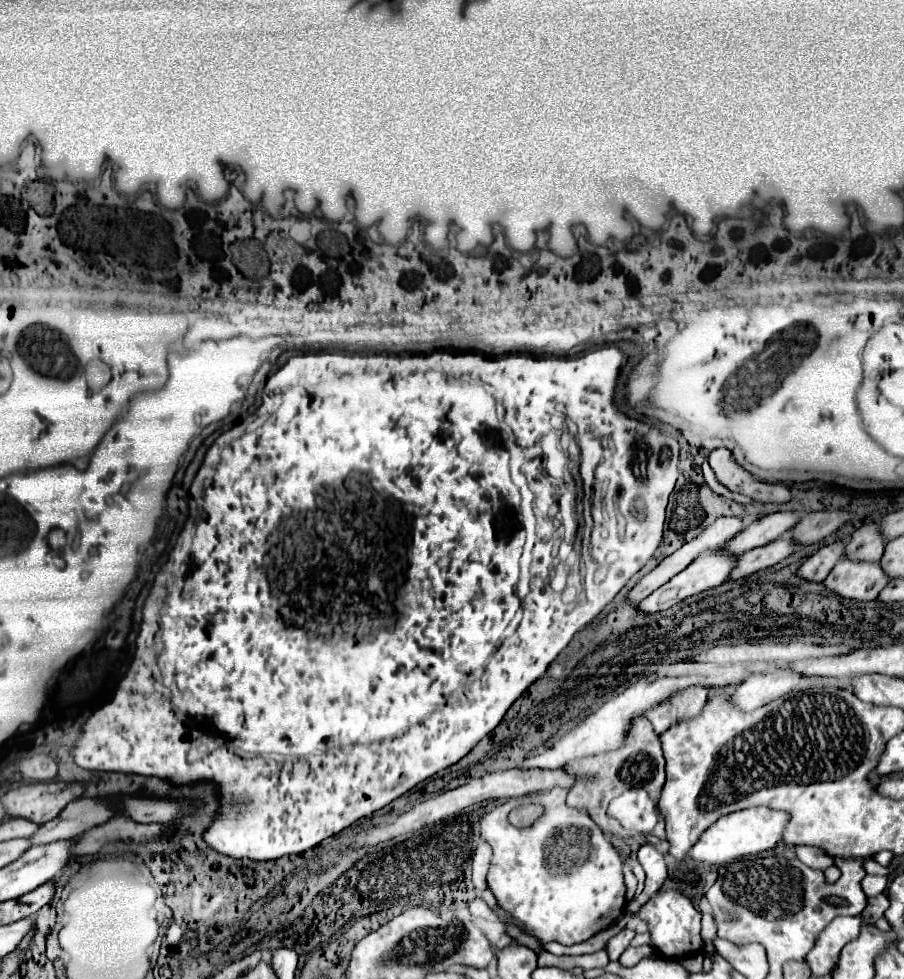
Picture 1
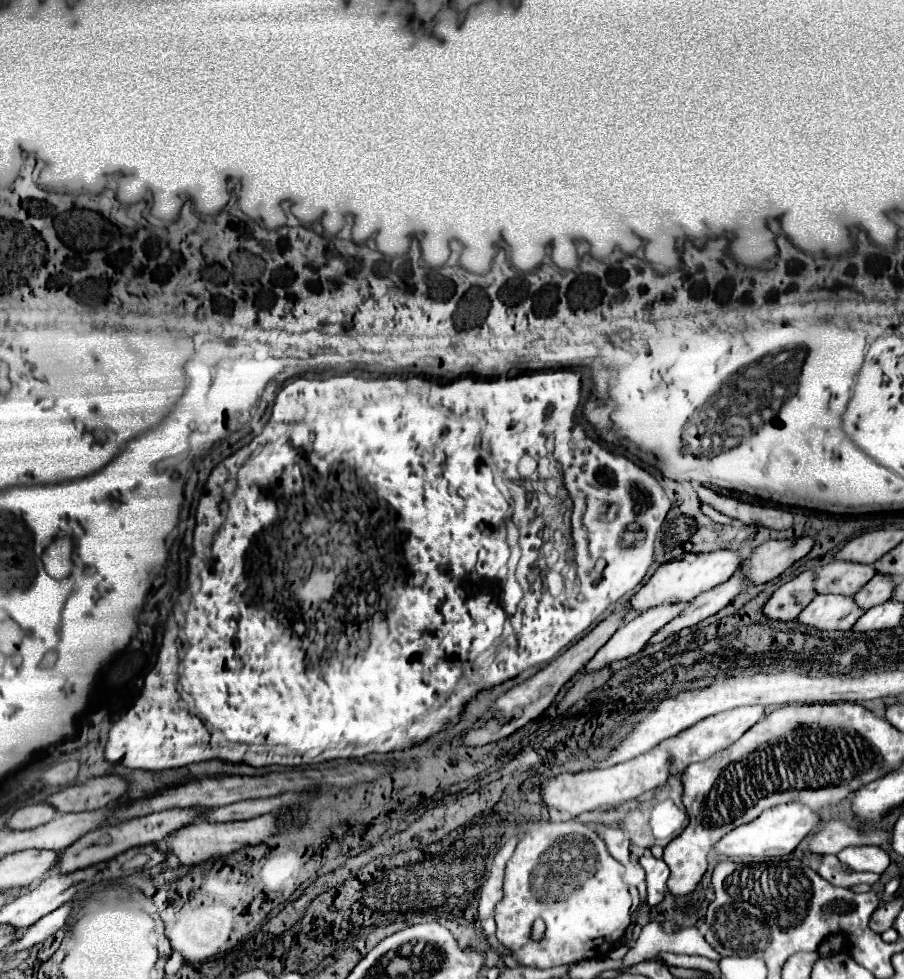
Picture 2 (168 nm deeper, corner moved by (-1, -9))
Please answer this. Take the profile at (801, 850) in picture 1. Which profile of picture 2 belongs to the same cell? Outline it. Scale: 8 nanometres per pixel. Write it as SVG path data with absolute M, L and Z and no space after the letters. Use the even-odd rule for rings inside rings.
M826 855L822 859L818 875L828 879L832 885L838 885L838 887L852 887L852 885L860 885L860 883L872 885L880 879L880 875L876 875L876 873L850 871L844 863L840 863L840 859L836 855Z

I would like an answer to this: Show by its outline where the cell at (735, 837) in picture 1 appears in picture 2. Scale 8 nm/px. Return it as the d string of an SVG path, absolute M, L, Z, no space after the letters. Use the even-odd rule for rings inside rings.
M802 803L778 805L772 809L766 809L752 823L740 825L734 831L730 831L728 835L724 835L716 845L716 853L726 855L728 859L736 863L759 863L766 859L780 859L784 855L790 855L800 845L800 841L814 831L814 827L818 823L820 823L818 813L814 813L812 809L808 809Z

